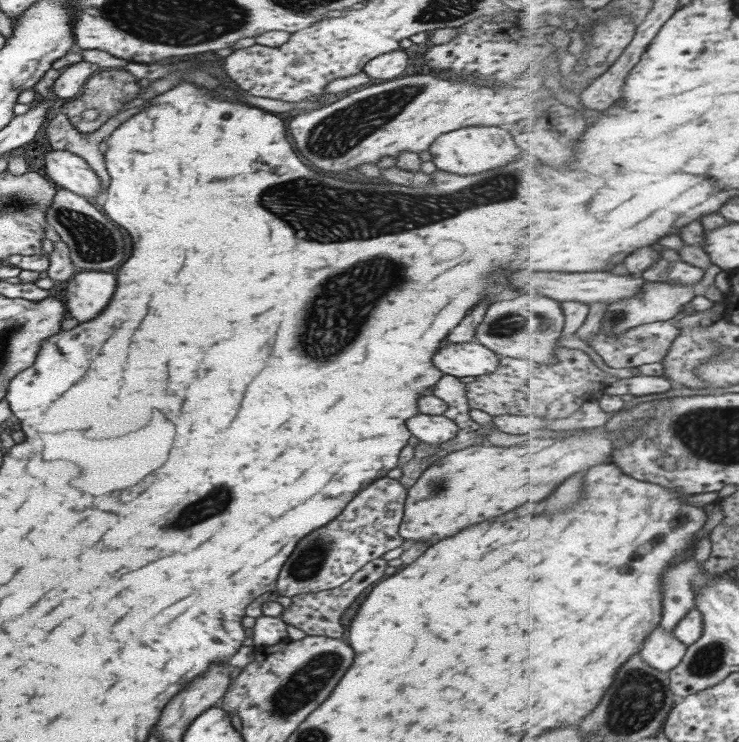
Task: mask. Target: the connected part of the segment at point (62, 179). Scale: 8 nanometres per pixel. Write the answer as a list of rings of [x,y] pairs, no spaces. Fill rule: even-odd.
[[[53,149],[44,156],[45,174],[55,185],[90,202],[100,194],[102,186],[99,177],[80,156],[71,151]]]

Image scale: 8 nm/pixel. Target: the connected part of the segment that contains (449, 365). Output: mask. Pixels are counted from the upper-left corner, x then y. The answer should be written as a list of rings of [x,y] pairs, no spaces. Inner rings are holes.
[[[473,342],[445,344],[431,356],[431,364],[443,375],[457,379],[491,374],[498,365],[499,355]]]

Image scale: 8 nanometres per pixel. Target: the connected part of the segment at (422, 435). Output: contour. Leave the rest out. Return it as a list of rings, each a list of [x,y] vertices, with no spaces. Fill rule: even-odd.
[[[417,413],[405,420],[411,436],[430,445],[441,445],[456,436],[457,425],[452,419],[443,415]]]

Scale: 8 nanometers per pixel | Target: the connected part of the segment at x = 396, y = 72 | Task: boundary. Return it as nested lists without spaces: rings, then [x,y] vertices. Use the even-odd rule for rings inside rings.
[[[398,48],[385,54],[379,54],[371,58],[363,65],[362,71],[373,80],[393,80],[400,76],[407,66],[407,54]]]

